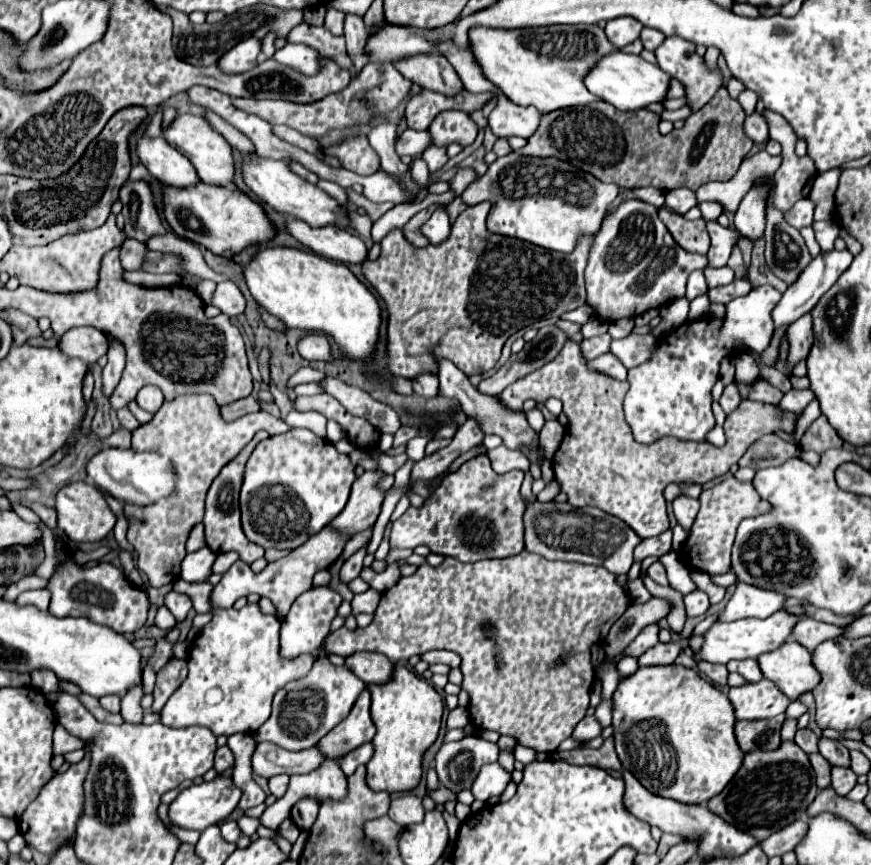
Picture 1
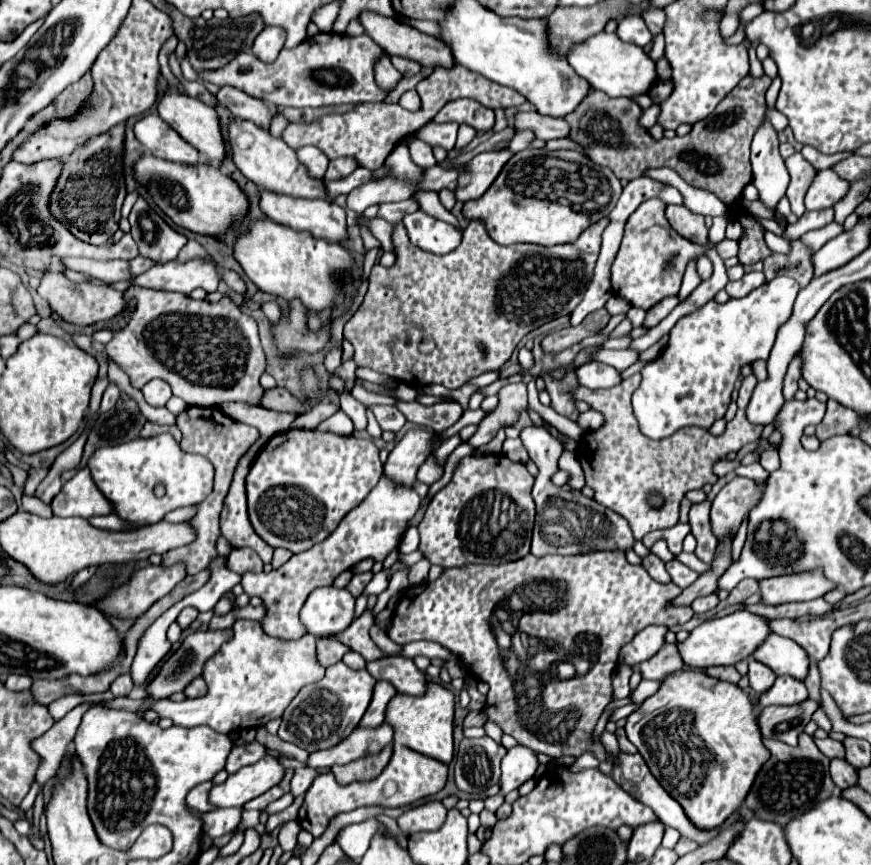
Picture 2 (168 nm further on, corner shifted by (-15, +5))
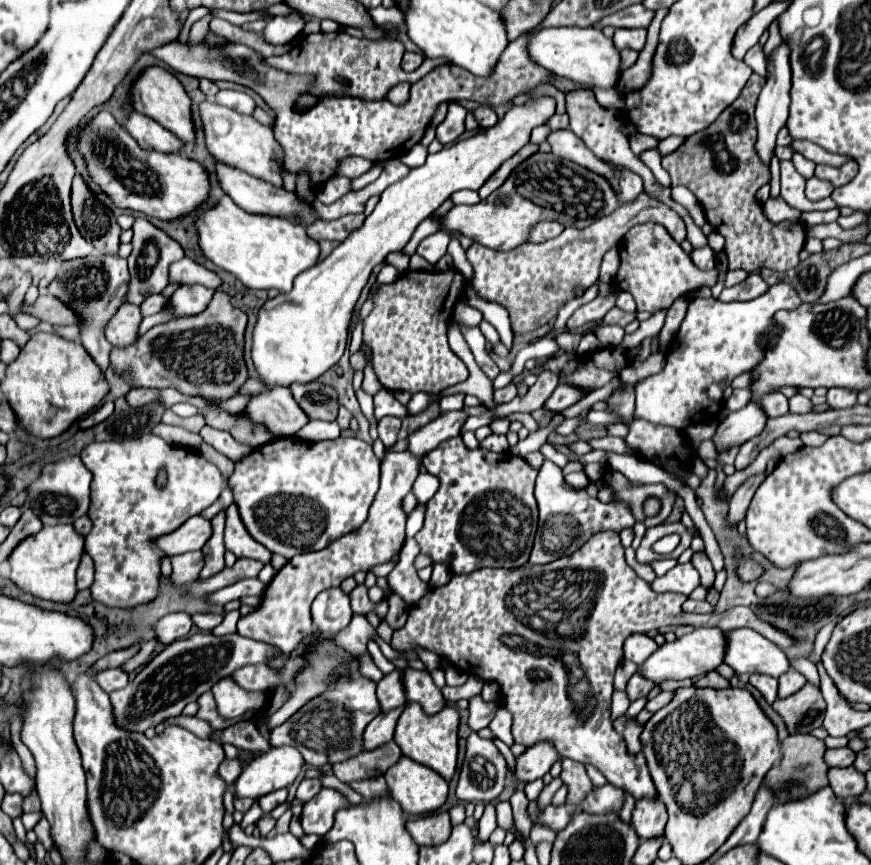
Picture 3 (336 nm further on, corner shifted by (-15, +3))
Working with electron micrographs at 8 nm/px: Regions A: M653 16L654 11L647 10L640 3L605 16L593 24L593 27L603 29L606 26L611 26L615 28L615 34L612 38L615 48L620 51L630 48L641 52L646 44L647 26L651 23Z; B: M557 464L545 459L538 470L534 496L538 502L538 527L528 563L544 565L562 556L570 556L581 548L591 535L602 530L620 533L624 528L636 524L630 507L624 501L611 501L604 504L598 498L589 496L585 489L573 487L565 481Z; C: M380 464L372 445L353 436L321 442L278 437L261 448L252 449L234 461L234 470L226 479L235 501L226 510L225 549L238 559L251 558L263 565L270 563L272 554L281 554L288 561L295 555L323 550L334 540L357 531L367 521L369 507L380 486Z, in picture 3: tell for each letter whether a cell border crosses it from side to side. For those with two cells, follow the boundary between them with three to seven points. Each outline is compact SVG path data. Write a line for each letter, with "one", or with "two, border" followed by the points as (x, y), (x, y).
A: two, border (616, 29), (619, 27), (644, 27), (646, 29)
B: one
C: two, border (234, 503), (246, 531), (272, 553)

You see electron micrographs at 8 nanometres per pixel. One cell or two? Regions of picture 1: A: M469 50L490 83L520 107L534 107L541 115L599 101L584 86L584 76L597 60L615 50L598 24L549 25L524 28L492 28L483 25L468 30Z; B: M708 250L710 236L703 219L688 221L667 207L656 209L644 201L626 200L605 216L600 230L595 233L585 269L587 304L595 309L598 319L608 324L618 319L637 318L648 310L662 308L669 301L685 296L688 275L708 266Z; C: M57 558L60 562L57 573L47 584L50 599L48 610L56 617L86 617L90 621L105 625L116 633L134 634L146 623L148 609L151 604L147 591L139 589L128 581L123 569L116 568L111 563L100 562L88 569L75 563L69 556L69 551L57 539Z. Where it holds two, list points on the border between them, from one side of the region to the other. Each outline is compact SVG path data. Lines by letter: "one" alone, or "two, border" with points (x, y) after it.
A: one
B: two, border (659, 209), (658, 216), (661, 222), (671, 237), (682, 248), (690, 252), (706, 254)
C: one

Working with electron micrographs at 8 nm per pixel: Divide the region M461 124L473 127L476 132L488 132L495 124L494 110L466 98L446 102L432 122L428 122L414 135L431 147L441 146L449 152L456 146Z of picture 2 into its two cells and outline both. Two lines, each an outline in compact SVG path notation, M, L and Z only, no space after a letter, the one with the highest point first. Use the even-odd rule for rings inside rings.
M462 98L446 102L433 121L435 123L467 124L467 126L473 127L476 132L484 133L494 127L495 116L493 109L482 106L475 100Z
M432 121L425 124L414 136L431 147L441 146L449 152L456 146L459 126L455 122L435 123Z

